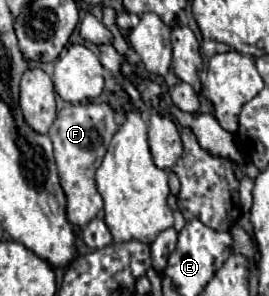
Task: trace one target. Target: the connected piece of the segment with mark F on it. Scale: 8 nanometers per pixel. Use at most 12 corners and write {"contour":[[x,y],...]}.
{"contour":[[77,103],[49,129],[69,223],[103,209],[97,163],[117,133],[109,103]]}

